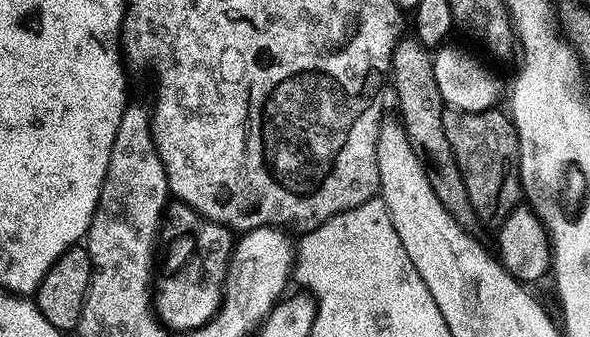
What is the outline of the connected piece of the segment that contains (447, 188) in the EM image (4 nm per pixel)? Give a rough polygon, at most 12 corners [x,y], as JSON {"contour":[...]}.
{"contour":[[400,38],[389,87],[437,201],[477,223],[445,137],[432,52]]}

